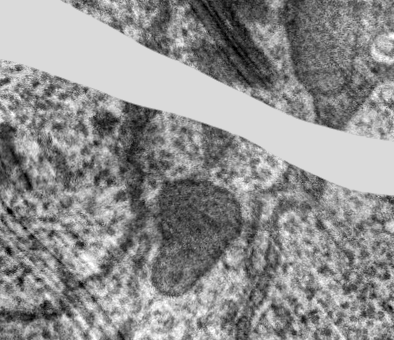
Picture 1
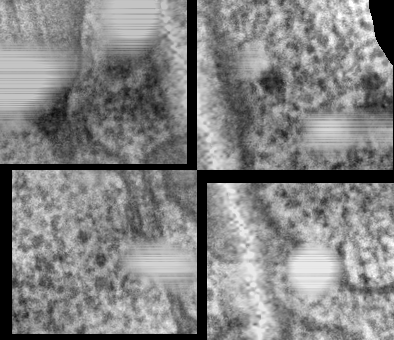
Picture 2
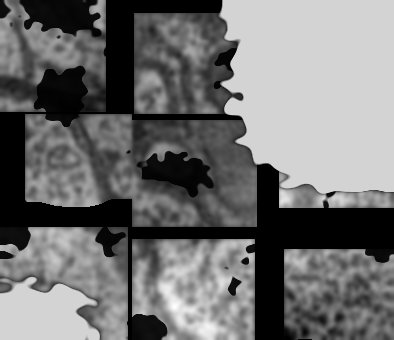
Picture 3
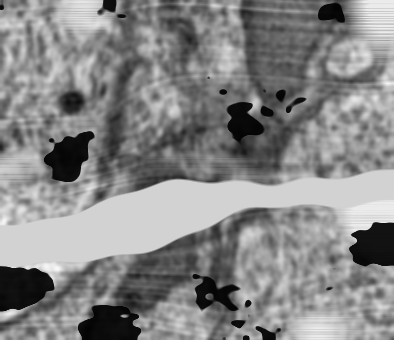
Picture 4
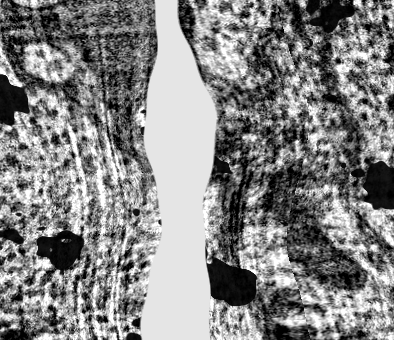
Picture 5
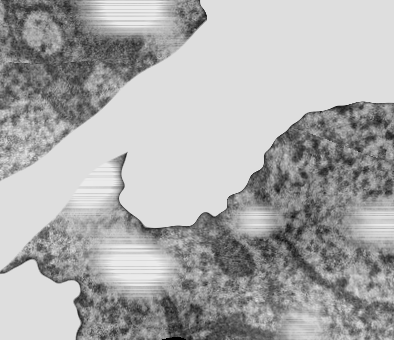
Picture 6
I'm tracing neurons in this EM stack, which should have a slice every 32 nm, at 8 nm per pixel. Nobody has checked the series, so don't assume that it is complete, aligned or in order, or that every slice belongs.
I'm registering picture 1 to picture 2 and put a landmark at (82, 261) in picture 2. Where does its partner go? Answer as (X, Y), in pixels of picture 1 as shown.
(327, 293)

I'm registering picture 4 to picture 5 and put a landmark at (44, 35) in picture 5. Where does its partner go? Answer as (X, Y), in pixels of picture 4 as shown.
(346, 27)

